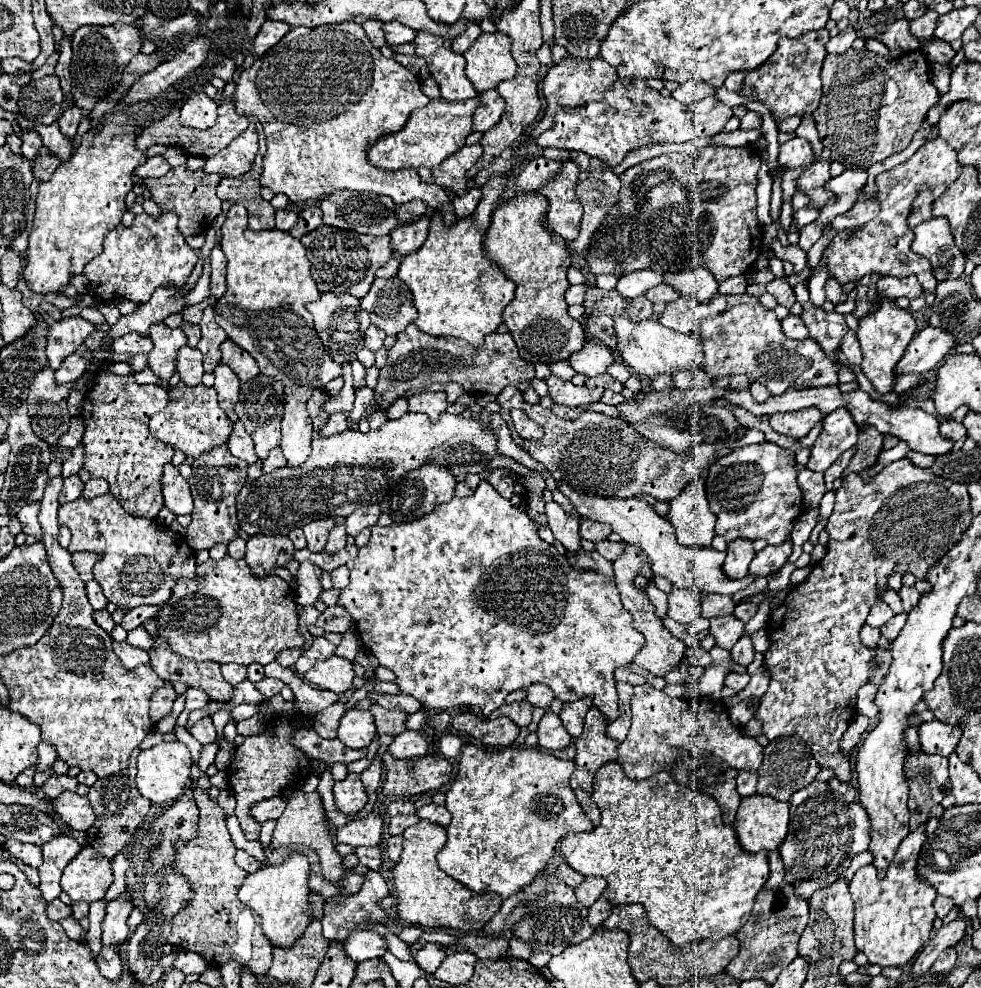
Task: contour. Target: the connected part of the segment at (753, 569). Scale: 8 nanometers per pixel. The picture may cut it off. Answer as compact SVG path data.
M790 538L778 546L766 546L750 562L750 574L756 574L756 576L772 574L786 564L790 554L792 554L792 540Z

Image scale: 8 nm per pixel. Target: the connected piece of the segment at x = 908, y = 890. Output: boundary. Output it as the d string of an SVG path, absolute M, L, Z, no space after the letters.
M920 826L920 830L910 832L908 838L904 838L904 842L896 850L896 856L884 880L876 876L874 866L864 866L854 874L850 882L850 894L856 908L856 948L868 956L870 964L902 968L914 960L914 956L926 946L930 938L932 922L936 918L932 906L936 892L930 886L926 886L924 880L920 880L916 874L916 860L926 840L924 830L926 826Z

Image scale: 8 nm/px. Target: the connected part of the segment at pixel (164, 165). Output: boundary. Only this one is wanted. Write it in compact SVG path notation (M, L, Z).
M154 156L154 158L148 158L142 166L136 168L136 176L140 176L140 178L148 178L148 176L160 178L168 170L170 170L170 164L162 156Z

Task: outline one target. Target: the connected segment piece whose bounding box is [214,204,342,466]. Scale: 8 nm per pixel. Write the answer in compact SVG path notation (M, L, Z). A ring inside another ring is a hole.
M234 204L228 210L220 248L228 258L228 288L214 306L214 320L234 344L254 356L262 374L284 384L280 448L288 466L300 466L312 450L312 418L308 416L306 402L314 390L322 390L330 380L342 376L342 366L328 356L314 330L312 314L306 310L306 304L320 294L310 274L306 248L282 230L248 230L242 204Z

